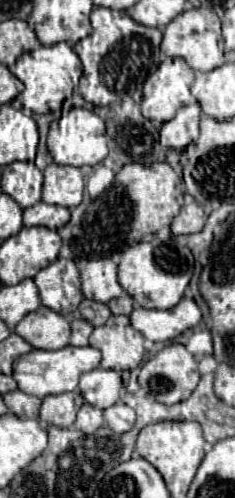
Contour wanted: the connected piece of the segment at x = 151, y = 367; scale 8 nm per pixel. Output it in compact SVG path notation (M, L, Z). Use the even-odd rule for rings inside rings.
M171 343L167 347L163 347L153 359L149 359L141 367L141 373L139 373L141 389L145 393L149 393L151 397L155 397L159 403L165 403L165 405L173 405L173 403L189 399L189 395L197 387L199 379L201 379L201 375L199 375L195 357L179 343Z

